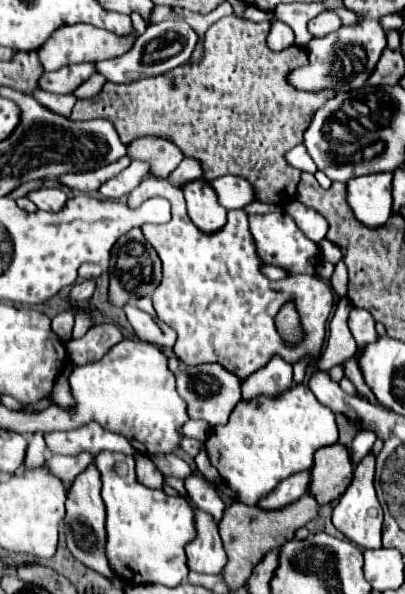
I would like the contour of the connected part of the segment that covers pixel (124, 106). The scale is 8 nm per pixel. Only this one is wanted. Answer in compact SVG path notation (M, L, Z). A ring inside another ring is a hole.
M222 17L216 21L204 35L202 57L198 63L184 63L160 77L150 77L130 85L116 85L106 81L90 99L76 101L72 111L72 121L90 121L90 119L108 119L114 123L120 141L130 145L140 137L160 137L174 143L184 157L194 157L200 161L204 179L216 179L222 175L240 175L252 189L256 201L262 203L284 203L296 197L301 171L292 169L284 161L284 153L302 143L302 135L308 129L312 115L322 107L332 91L322 93L304 93L288 87L286 75L294 67L308 63L306 51L302 47L288 47L284 51L272 51L266 43L270 33L270 21L252 23L240 21L236 17Z

